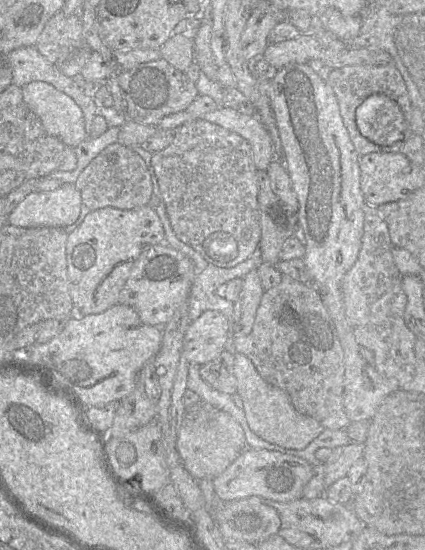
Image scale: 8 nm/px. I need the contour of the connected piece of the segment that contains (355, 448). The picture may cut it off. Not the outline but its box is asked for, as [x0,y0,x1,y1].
[324,442,364,488]

